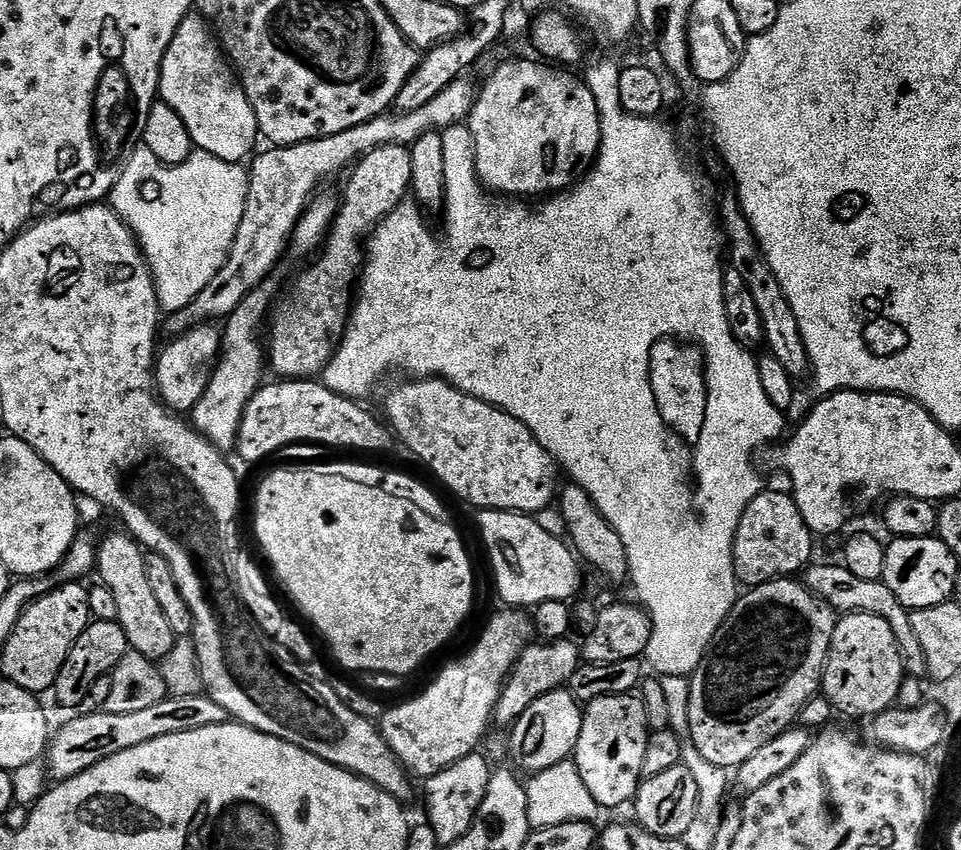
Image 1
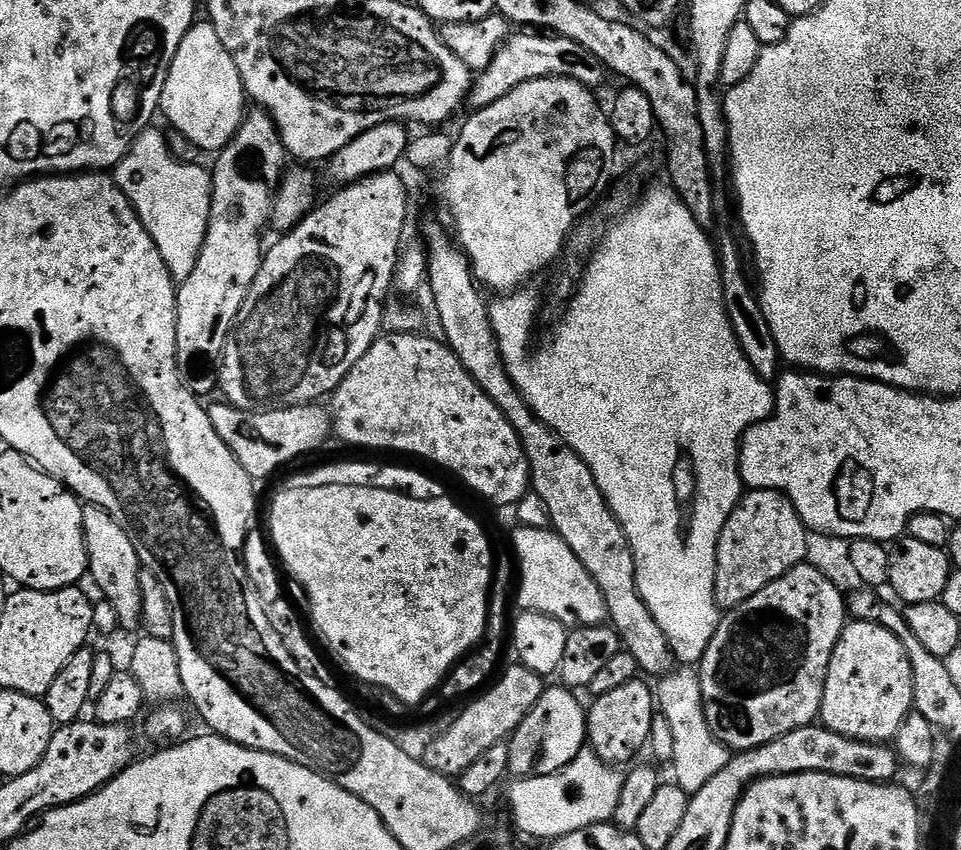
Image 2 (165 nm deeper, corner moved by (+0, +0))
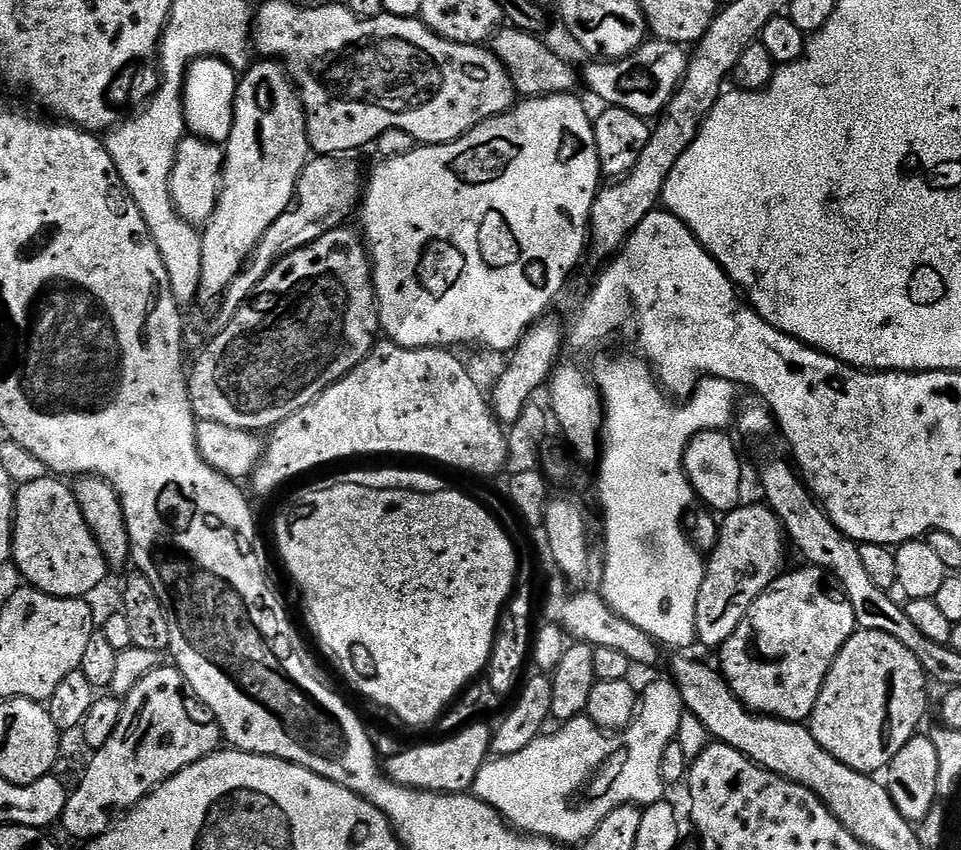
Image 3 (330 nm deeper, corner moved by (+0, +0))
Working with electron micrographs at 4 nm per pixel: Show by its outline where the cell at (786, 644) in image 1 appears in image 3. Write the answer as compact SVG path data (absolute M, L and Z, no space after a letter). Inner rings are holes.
M803 567L798 569L797 572L788 570L781 574L772 583L772 587L756 599L754 606L750 606L750 610L746 614L746 618L742 618L738 630L734 630L734 634L730 634L730 638L726 638L726 642L718 649L718 656L720 656L720 664L718 663L719 671L730 686L730 690L734 690L734 694L749 710L758 712L761 716L777 716L780 720L795 720L797 722L807 721L811 717L814 706L818 702L818 694L822 694L822 686L832 669L832 663L838 658L842 646L846 646L848 639L858 631L858 625L854 618L854 606L850 602L848 595L841 590L839 584L820 568Z

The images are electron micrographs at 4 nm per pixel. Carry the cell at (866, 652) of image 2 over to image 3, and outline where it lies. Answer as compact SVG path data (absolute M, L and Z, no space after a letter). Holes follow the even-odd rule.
M858 630L848 639L846 646L842 646L842 650L832 663L830 674L822 686L822 694L818 694L818 702L810 717L810 727L814 738L827 752L834 754L834 758L838 758L838 762L859 772L883 773L887 769L888 763L894 758L894 754L898 754L898 750L902 750L902 746L906 746L906 742L910 742L910 738L917 735L919 728L916 727L923 722L924 711L928 708L928 687L930 687L930 681L924 675L924 667L920 665L918 658L914 658L914 654L910 654L910 650L906 650L906 646L902 646L902 642L898 642L898 638L890 638L890 634L882 634L878 630Z

